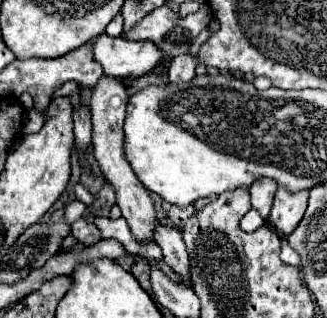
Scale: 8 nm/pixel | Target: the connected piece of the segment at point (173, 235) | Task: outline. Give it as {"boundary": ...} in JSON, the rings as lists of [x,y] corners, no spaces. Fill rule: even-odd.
{"boundary":[[[162,225],[162,229],[158,229],[158,247],[164,253],[166,265],[174,273],[178,273],[180,283],[190,287],[192,285],[190,261],[188,261],[188,251],[186,251],[186,245],[182,241],[182,235],[176,229],[172,229],[168,225]]]}

